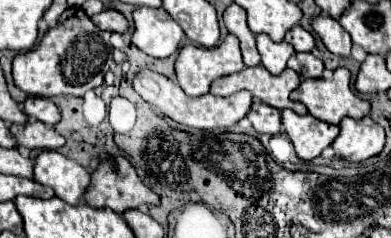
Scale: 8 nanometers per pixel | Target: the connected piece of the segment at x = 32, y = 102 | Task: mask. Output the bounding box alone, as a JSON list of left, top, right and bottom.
[24,97,60,125]

